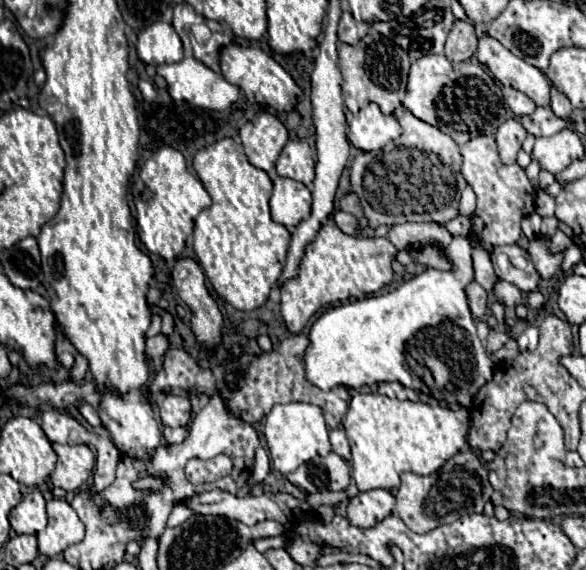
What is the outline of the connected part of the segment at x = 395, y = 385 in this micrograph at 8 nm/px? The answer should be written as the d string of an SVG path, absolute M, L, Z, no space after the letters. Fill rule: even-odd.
M385 382L385 384L379 384L377 390L381 394L385 394L390 398L399 398L400 400L411 400L413 402L419 402L419 394L412 389L406 388L399 384L399 382Z

